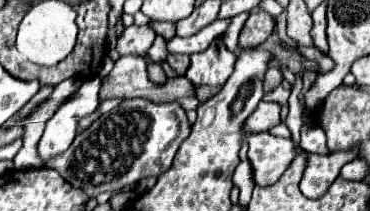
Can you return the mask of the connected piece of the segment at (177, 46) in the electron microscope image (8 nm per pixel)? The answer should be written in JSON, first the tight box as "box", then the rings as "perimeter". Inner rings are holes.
{"box":[167,19,229,55],"perimeter":[[[217,19],[211,25],[203,27],[203,31],[197,31],[191,37],[173,37],[167,43],[167,49],[169,49],[169,53],[187,53],[187,55],[205,51],[217,37],[221,37],[221,33],[227,29],[227,25],[229,25],[229,21]]]}

